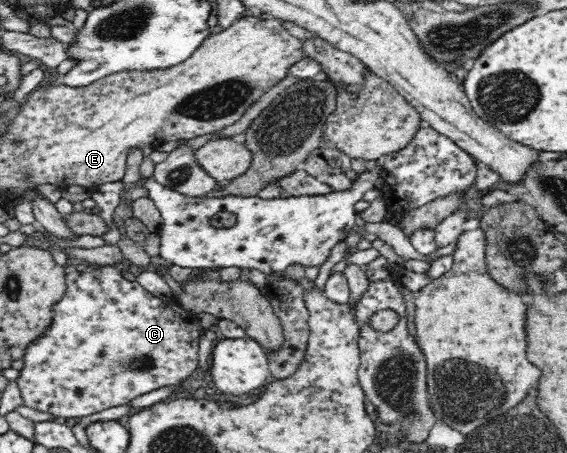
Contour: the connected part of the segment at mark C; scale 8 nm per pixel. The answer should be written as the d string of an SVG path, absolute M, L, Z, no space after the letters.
M100 265L100 268L93 270L93 272L82 274L73 272L73 274L66 275L66 291L61 300L52 306L51 324L40 337L28 344L26 353L23 355L24 366L16 380L23 397L23 406L49 412L49 414L56 417L61 416L63 419L89 416L89 414L95 414L95 412L101 412L101 410L107 410L107 408L113 408L113 406L127 404L135 397L144 395L146 392L153 392L157 388L163 388L163 386L169 386L169 384L179 384L179 382L186 383L189 376L197 370L197 367L199 367L199 340L204 332L198 323L197 315L185 310L176 302L174 296L158 297L147 292L136 280L125 279L122 271L123 268L118 265Z

